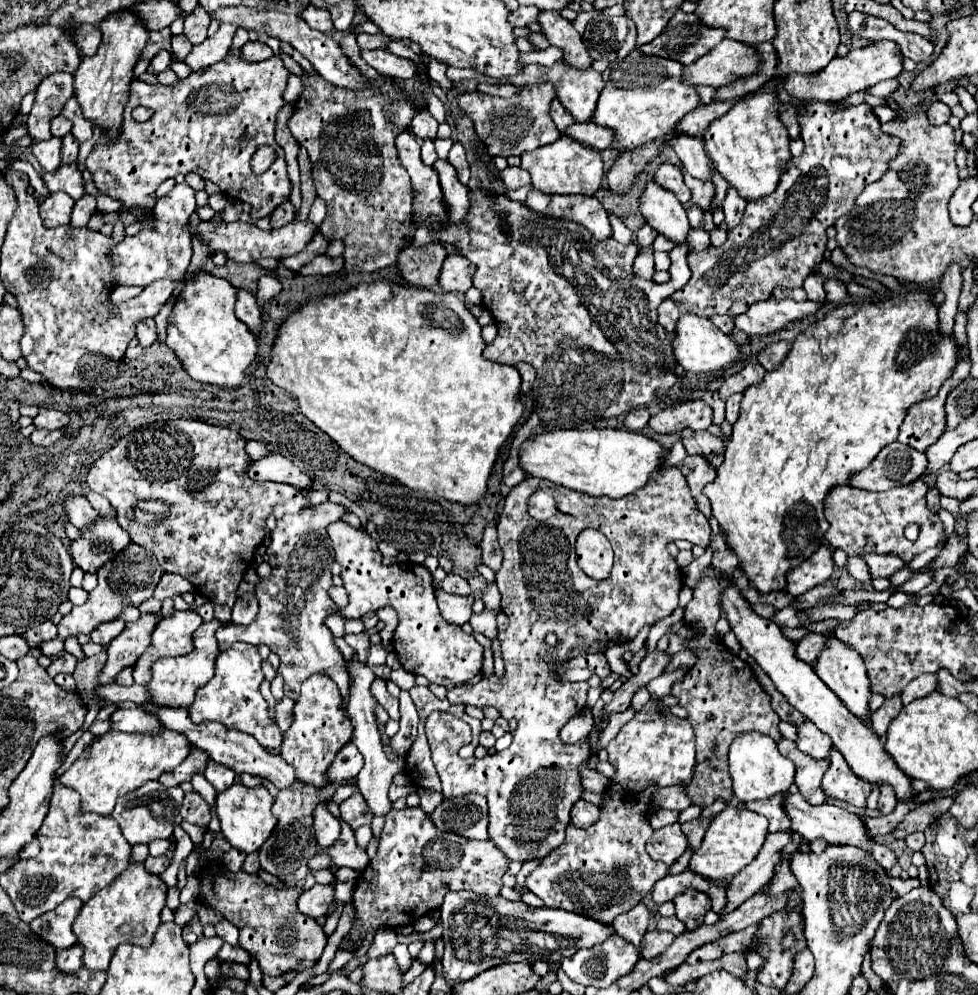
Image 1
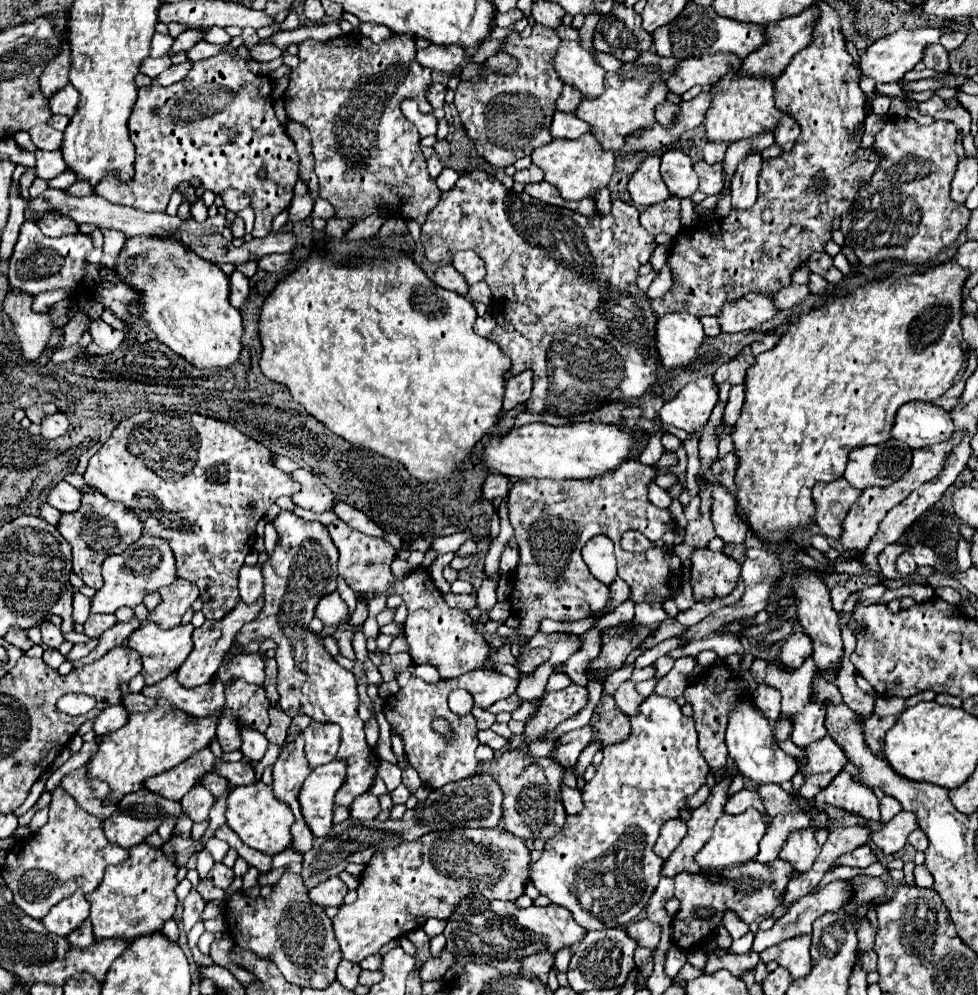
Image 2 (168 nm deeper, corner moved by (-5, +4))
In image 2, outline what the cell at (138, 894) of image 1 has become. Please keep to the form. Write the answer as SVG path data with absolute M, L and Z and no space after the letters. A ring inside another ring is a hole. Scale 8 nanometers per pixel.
M146 842L136 844L128 850L130 856L122 864L106 868L102 884L88 894L90 902L90 920L94 924L96 940L104 938L124 938L134 940L136 936L158 932L164 922L174 916L178 898L176 898L176 872L174 856L166 856L162 848L152 848Z

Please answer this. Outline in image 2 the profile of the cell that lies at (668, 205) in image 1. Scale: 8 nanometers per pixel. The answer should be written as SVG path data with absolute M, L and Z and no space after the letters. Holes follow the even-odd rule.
M648 156L640 164L640 168L632 174L632 178L628 182L628 192L634 200L634 204L648 208L652 204L664 202L670 196L658 170L660 170L660 158Z

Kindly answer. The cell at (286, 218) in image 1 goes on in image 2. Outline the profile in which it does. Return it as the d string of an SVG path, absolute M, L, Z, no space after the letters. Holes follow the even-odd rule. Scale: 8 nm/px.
M298 180L296 188L294 188L294 200L288 208L290 220L306 220L312 214L312 206L314 206L314 202L310 198L310 190L306 188L306 182Z

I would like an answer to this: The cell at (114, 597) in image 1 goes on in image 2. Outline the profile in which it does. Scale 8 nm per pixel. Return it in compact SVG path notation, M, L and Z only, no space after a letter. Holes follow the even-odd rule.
M144 534L140 540L130 544L122 554L108 556L102 564L102 576L104 576L104 586L92 598L94 602L92 602L90 614L116 612L120 606L136 608L138 604L142 604L142 598L146 594L156 592L158 588L170 586L176 580L172 548L168 546L168 540L162 540L160 536Z

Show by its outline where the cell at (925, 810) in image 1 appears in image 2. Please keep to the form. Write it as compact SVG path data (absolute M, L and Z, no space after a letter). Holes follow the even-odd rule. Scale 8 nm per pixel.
M902 810L898 816L894 816L888 824L884 824L878 832L872 834L872 842L882 850L882 854L888 856L902 850L908 834L916 828L918 828L916 816Z

